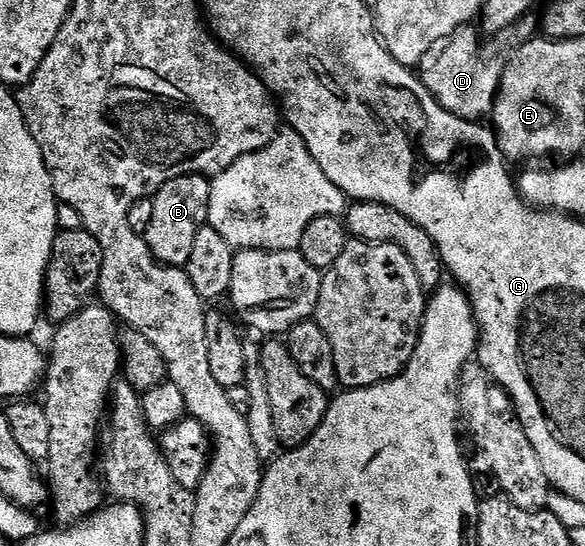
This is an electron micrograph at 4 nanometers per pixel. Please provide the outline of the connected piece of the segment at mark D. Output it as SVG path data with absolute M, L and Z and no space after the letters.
M477 27L459 28L429 61L430 68L421 69L420 79L422 85L436 98L436 102L444 106L444 110L465 120L482 122L493 113L498 87L502 82L504 60L482 48L478 36L480 32Z

